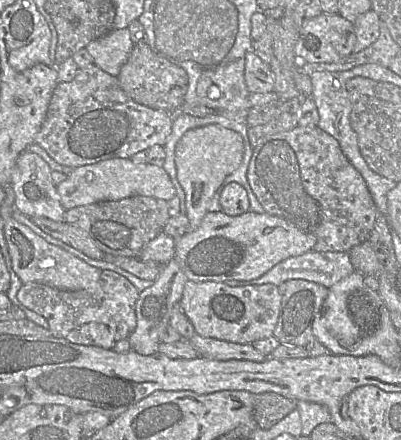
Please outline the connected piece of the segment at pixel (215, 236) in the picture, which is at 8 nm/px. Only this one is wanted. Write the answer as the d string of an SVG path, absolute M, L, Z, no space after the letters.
M223 211L208 212L195 230L189 230L176 240L174 259L190 281L250 281L286 259L312 251L315 243L314 236L266 212L248 211L239 216L230 216Z

